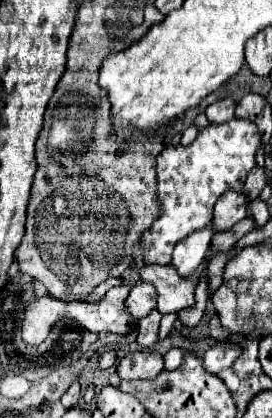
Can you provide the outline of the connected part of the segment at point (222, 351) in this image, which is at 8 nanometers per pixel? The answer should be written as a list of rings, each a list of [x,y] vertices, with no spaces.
[[[219,341],[215,343],[205,355],[203,355],[203,363],[205,363],[205,369],[213,375],[217,375],[221,369],[227,369],[231,367],[237,357],[241,355],[243,347],[239,343],[233,343],[233,341]]]

